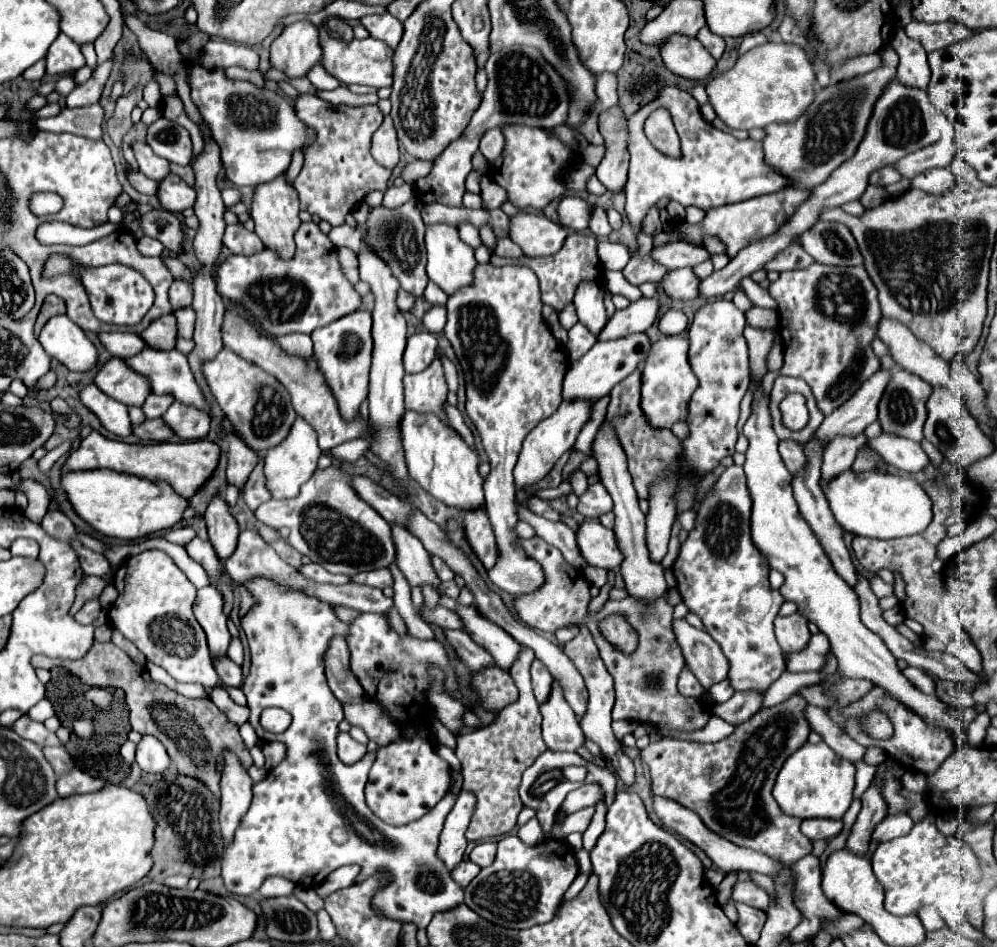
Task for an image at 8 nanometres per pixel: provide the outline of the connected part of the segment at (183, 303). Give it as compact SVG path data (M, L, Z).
M175 279L171 289L169 289L169 299L171 299L173 309L189 307L193 301L193 287L181 279Z

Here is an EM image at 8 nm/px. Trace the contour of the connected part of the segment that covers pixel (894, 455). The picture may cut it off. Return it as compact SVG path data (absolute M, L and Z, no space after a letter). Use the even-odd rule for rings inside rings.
M881 433L879 437L869 439L867 443L883 457L887 465L893 465L907 473L921 471L929 463L929 457L921 449L921 445L907 437L895 437L891 433Z

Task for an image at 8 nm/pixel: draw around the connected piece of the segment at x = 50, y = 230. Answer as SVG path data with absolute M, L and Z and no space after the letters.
M51 221L51 223L43 223L37 229L37 239L43 245L87 245L91 241L97 241L109 233L113 233L115 229L119 229L119 225L115 223L105 223L93 229L83 229L83 227L75 227L69 223L61 223L61 221Z

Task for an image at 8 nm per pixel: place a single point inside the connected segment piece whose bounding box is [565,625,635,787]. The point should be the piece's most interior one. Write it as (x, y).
(596, 724)

